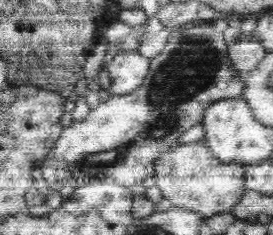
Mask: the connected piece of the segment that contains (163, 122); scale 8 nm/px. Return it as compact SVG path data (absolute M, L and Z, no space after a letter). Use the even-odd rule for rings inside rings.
M191 21L178 28L170 29L169 39L161 53L151 57L149 71L143 83L125 95L111 95L92 109L81 122L73 122L64 128L53 151L49 153L41 172L46 182L64 181L65 185L79 187L95 179L111 178L123 185L142 183L146 177L154 176L155 165L164 152L180 144L183 133L205 121L208 109L221 100L241 98L249 72L234 66L229 57L230 45L223 31L213 27L213 21Z

